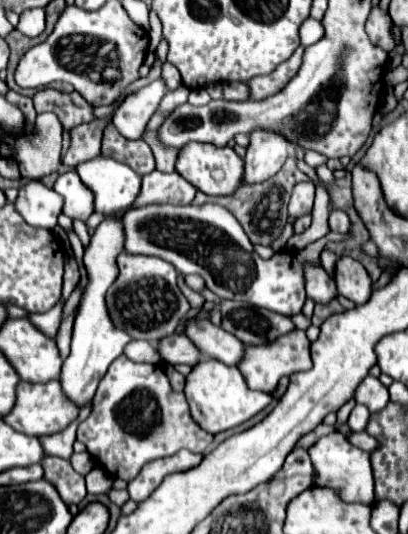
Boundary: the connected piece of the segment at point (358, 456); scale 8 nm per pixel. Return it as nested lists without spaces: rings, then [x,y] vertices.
[[[334,431],[326,437],[320,437],[310,449],[310,461],[314,465],[316,483],[318,487],[338,489],[338,495],[350,503],[374,503],[374,477],[370,467],[370,455],[358,447],[352,447],[342,433]]]

